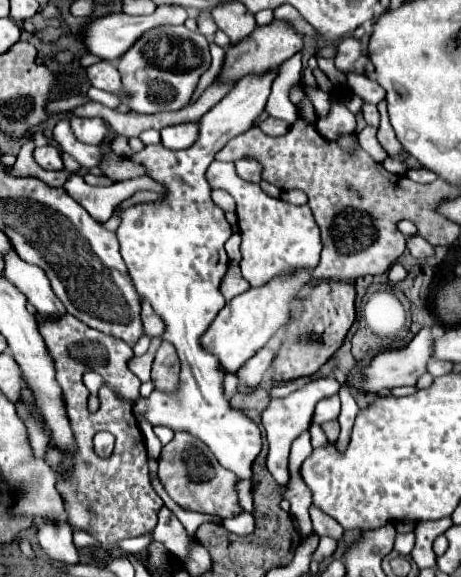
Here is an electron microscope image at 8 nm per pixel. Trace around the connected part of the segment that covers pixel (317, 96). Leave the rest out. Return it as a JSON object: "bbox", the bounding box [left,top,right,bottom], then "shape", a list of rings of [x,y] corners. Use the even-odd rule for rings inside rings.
{"bbox":[302,84,330,118],"shape":[[[304,84],[302,88],[304,88],[306,96],[310,98],[310,102],[312,102],[316,114],[318,114],[320,118],[326,116],[328,110],[330,110],[330,96],[328,96],[326,92],[322,92],[320,88],[316,88],[316,86],[306,86],[306,84]]]}

